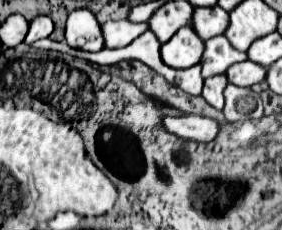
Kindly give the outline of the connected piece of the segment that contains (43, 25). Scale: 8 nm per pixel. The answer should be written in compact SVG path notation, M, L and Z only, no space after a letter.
M35 17L31 23L29 23L29 33L25 37L25 43L33 43L37 39L43 39L43 37L49 37L53 33L53 21L49 17Z

